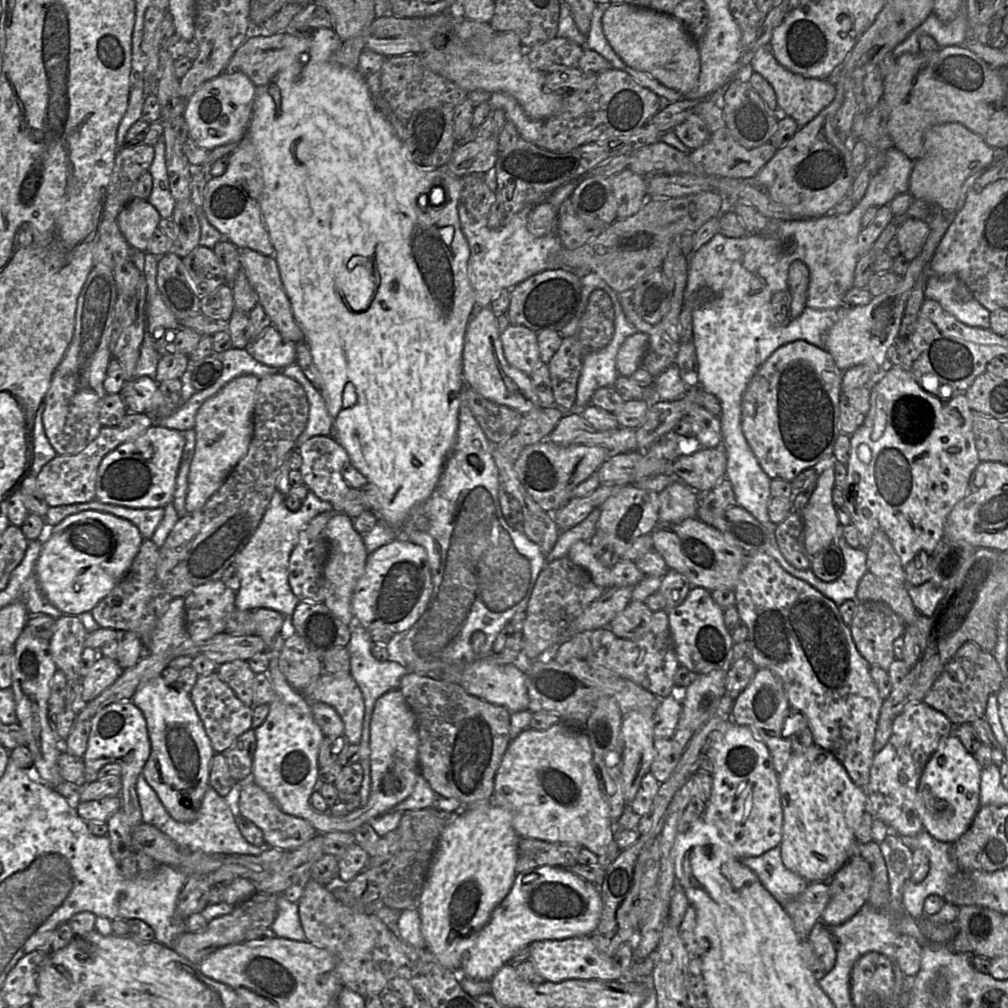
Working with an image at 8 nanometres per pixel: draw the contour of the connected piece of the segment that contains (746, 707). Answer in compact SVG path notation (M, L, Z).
M757 669L752 681L736 698L732 708L732 722L750 728L756 737L764 743L772 758L776 773L781 774L792 754L791 743L783 737L784 722L790 713L783 686L778 678L768 669Z

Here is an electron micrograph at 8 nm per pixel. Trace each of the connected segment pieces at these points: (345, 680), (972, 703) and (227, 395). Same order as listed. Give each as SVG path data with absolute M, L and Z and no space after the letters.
M322 673L301 693L310 703L322 702L332 706L343 722L344 738L348 743L359 746L364 702L362 693L350 673Z
M966 642L944 666L923 702L943 713L955 726L972 723L984 717L989 697L996 695L1002 685L1003 675L993 654L983 651L974 642Z
M254 375L236 377L199 408L193 429L196 444L188 473L187 513L203 507L246 455L254 432L253 415L258 382L259 379Z

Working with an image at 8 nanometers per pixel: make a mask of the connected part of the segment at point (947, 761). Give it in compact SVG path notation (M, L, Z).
M955 735L941 742L923 770L916 799L924 830L932 837L954 843L968 830L980 808L981 772L977 760Z

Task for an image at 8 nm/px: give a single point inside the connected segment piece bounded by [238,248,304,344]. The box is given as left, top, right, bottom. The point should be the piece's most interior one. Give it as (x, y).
(262, 271)

